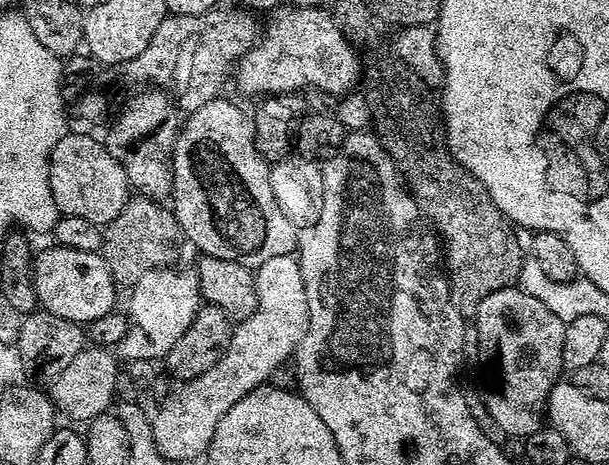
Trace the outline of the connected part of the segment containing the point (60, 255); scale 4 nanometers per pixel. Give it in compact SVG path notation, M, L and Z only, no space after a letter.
M50 245L46 251L36 252L32 268L40 310L55 313L55 317L67 317L67 321L91 325L99 317L110 315L118 306L119 288L113 282L105 258L96 251L83 253L83 249Z

